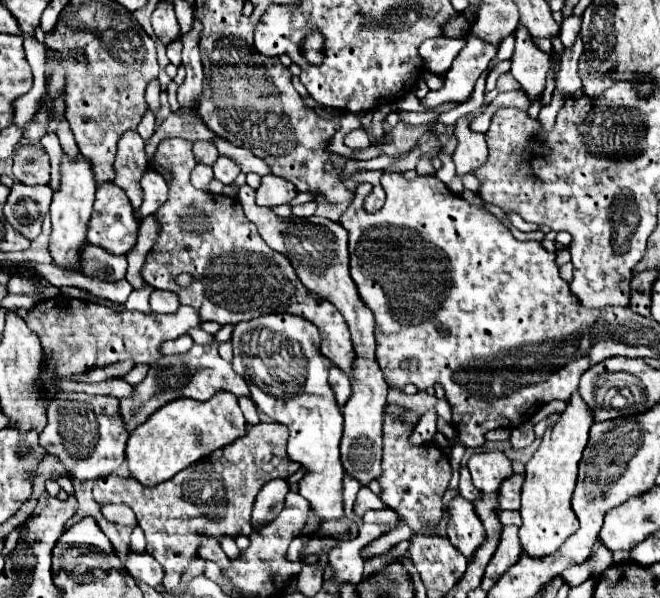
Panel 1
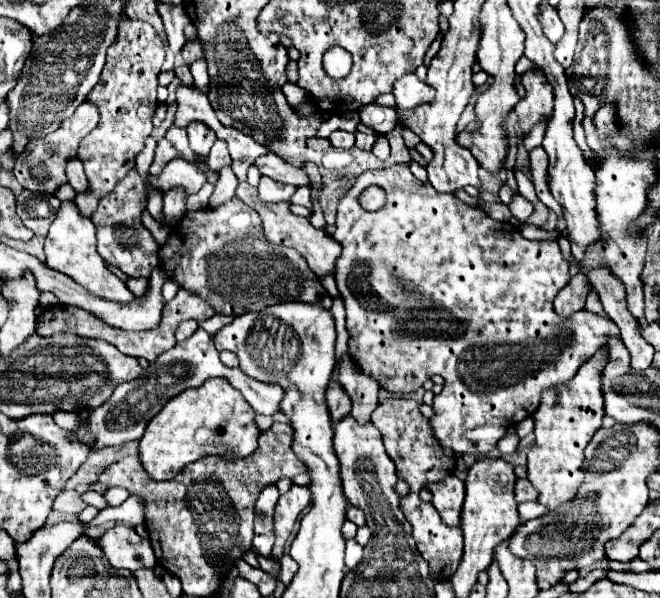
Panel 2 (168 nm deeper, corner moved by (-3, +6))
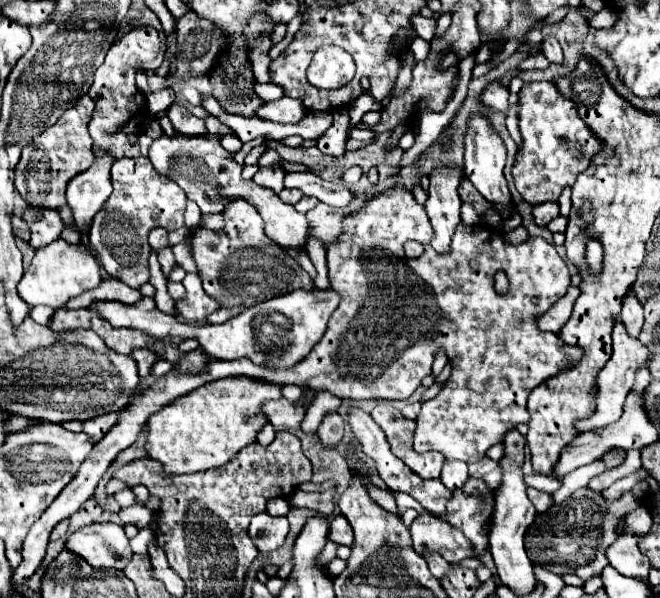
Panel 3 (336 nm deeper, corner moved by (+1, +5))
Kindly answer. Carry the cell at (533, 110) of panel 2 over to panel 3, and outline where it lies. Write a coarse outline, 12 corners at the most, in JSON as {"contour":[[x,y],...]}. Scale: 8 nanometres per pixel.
{"contour":[[553,83],[523,85],[511,169],[531,205],[557,201],[603,143]]}

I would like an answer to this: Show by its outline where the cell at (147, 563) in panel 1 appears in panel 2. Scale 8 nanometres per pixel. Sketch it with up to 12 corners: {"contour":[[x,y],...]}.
{"contour":[[117,524],[99,538],[113,568],[157,566],[151,542]]}

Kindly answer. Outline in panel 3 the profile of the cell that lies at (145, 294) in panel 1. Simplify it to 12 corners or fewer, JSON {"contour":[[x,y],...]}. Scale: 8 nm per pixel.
{"contour":[[85,247],[37,249],[17,293],[61,309],[101,283]]}

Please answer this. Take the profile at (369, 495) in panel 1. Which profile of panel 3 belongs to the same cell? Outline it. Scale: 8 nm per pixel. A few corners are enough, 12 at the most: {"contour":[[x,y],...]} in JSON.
{"contour":[[343,515],[329,523],[329,539],[337,545],[351,545],[351,525]]}

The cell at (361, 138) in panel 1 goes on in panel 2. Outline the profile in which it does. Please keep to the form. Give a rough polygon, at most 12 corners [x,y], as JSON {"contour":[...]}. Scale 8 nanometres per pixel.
{"contour":[[333,132],[329,140],[337,148],[351,148],[355,134]]}

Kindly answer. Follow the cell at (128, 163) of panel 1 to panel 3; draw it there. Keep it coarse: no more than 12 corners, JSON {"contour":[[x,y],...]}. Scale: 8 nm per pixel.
{"contour":[[171,249],[159,251],[159,263],[165,279],[175,269]]}

